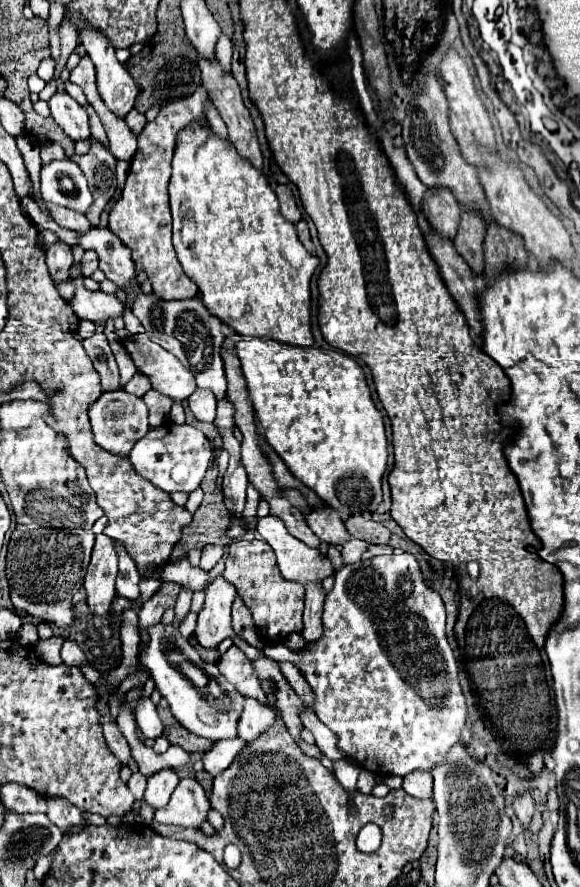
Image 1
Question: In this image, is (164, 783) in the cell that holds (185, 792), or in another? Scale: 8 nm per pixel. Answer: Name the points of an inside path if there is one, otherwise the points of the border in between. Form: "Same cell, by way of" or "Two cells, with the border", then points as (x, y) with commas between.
Two cells, with the border (155, 811), (167, 807), (171, 794), (175, 791), (181, 777)

